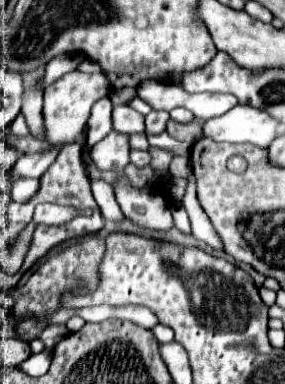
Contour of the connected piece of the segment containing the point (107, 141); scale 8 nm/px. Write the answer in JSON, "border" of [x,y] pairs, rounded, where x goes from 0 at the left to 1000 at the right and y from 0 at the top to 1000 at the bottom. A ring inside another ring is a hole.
{"border":[[[386,344],[358,370],[330,375],[330,427],[344,432],[344,443],[435,443],[435,432],[456,422],[449,417],[449,396],[456,396],[456,375],[449,375],[449,354],[442,349],[414,349],[414,344]]]}

